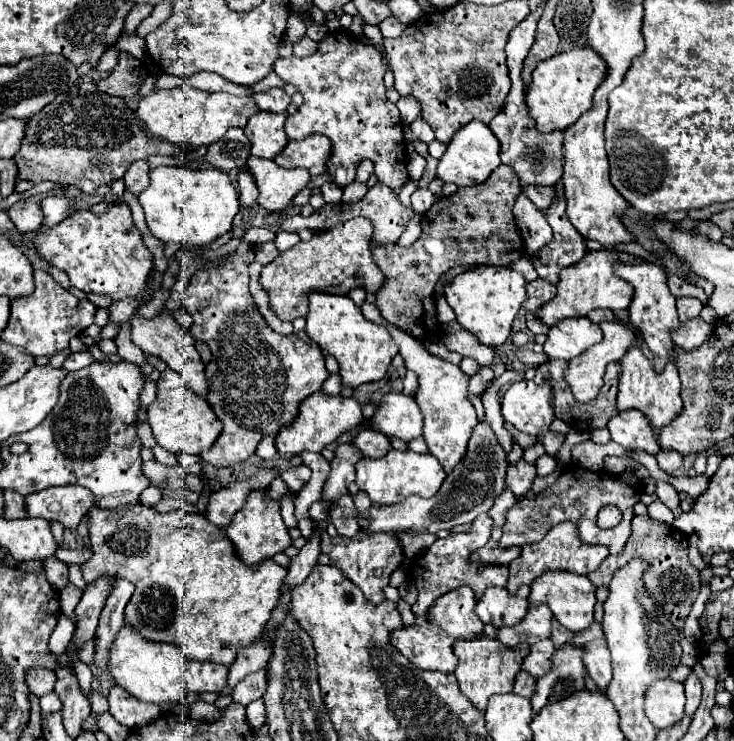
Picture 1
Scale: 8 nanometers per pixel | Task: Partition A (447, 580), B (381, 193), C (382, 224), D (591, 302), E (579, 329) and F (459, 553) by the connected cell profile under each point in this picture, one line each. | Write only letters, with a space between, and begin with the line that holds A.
A F
B C
D
E

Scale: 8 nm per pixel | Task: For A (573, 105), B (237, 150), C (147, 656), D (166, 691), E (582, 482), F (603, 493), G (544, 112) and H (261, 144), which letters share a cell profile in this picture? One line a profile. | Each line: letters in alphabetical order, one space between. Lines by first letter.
A G
B
C D
E F
H

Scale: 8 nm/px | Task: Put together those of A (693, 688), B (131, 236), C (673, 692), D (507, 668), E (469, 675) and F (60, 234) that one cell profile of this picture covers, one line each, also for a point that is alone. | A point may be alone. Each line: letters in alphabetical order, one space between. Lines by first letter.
A
B F
C
D E

